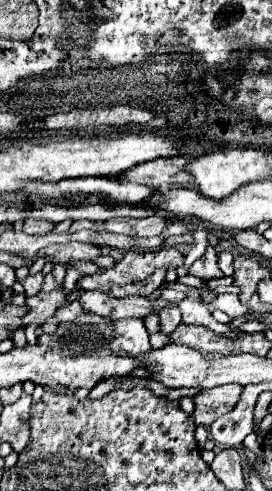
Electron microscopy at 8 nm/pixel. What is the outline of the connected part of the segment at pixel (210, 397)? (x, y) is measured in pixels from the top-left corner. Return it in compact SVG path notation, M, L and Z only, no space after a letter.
M224 384L224 386L198 392L194 396L196 424L210 426L216 418L228 414L236 406L240 394L242 394L242 386L236 384Z

